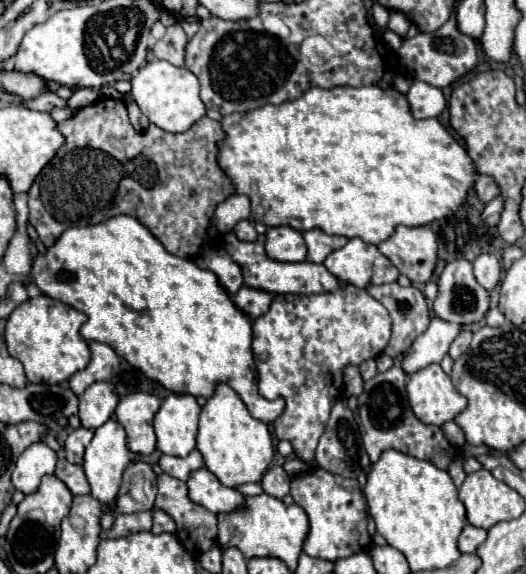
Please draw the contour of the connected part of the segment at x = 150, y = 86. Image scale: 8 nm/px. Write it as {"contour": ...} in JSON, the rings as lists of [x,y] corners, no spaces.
{"contour":[[[154,59],[140,67],[140,71],[132,77],[132,99],[140,107],[140,111],[150,119],[152,125],[170,131],[184,133],[188,131],[200,117],[204,117],[206,107],[198,95],[198,79],[184,67],[176,67],[168,61]]]}

